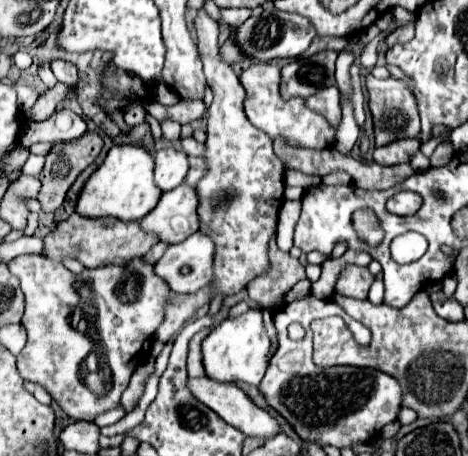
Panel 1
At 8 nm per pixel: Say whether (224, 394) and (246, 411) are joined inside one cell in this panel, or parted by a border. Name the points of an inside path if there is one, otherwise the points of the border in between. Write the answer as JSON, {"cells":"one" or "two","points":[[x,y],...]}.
{"cells":"one","points":[[235,400]]}

